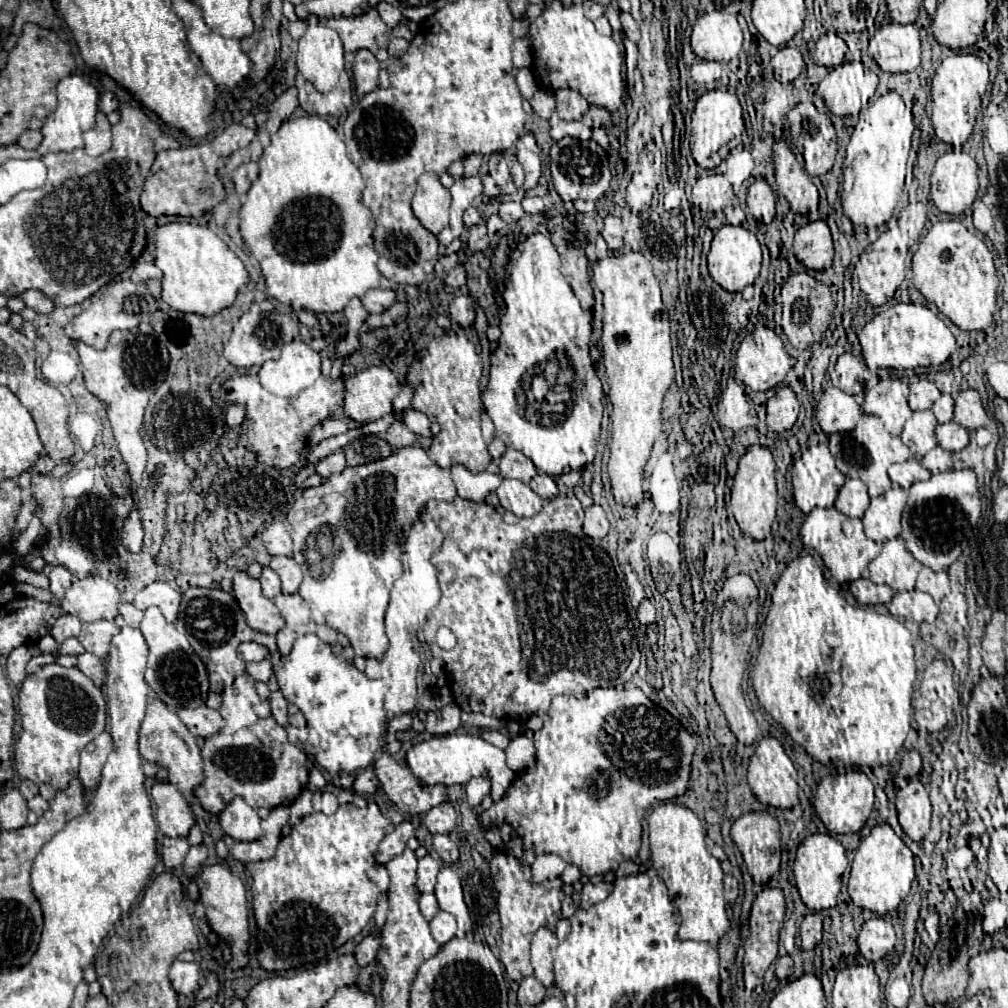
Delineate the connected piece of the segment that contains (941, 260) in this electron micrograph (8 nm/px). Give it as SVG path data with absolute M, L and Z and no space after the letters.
M938 221L924 233L912 257L912 273L912 285L962 331L982 331L992 323L999 285L994 259L986 243L960 221Z

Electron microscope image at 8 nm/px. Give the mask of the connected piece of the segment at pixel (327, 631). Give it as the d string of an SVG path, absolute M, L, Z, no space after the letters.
M280 593L274 597L274 603L280 609L282 617L286 619L286 627L276 635L278 651L282 655L288 655L292 643L306 633L318 633L318 635L324 633L324 641L328 645L336 643L336 633L330 627L324 627L324 631L320 631L322 627L318 627L316 623L310 621L310 607L298 593L294 593L294 595Z

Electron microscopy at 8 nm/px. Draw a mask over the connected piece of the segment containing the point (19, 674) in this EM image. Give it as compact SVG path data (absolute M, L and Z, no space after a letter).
M24 645L24 647L16 647L10 655L8 655L8 663L6 663L6 673L8 673L8 679L14 683L14 685L20 685L26 677L26 663L38 655L40 649L36 645Z

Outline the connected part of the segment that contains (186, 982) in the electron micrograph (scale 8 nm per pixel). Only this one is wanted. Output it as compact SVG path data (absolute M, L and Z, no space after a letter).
M174 961L170 967L170 983L176 993L182 995L192 995L199 990L200 969L196 963L186 963L186 961Z

